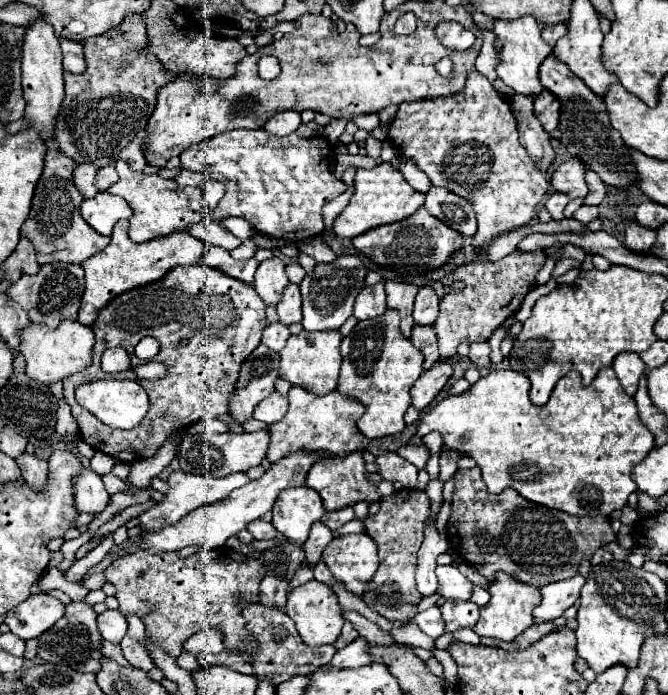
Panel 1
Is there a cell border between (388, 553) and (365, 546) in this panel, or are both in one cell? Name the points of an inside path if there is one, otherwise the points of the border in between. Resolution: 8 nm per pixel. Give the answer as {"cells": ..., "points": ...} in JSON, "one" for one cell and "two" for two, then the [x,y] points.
{"cells":"two","points":[[365,530],[367,533],[369,533],[369,535],[371,535],[371,537],[374,537],[374,540],[377,542],[377,545]]}

